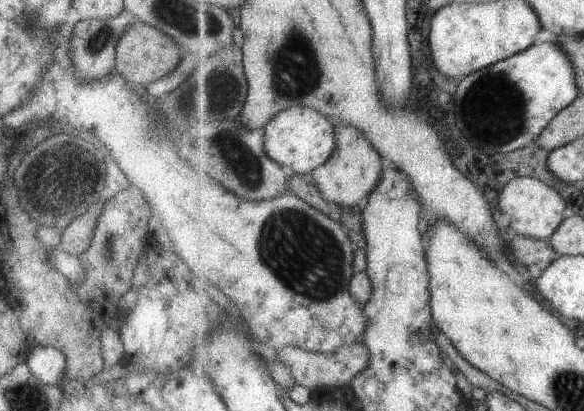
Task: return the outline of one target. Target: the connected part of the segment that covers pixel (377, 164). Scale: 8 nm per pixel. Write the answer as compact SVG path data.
M334 121L336 122L334 125L336 127L336 151L324 165L320 165L312 172L312 182L327 202L343 207L354 207L358 205L360 199L368 197L378 185L383 171L382 156L362 131L358 131L352 125Z

